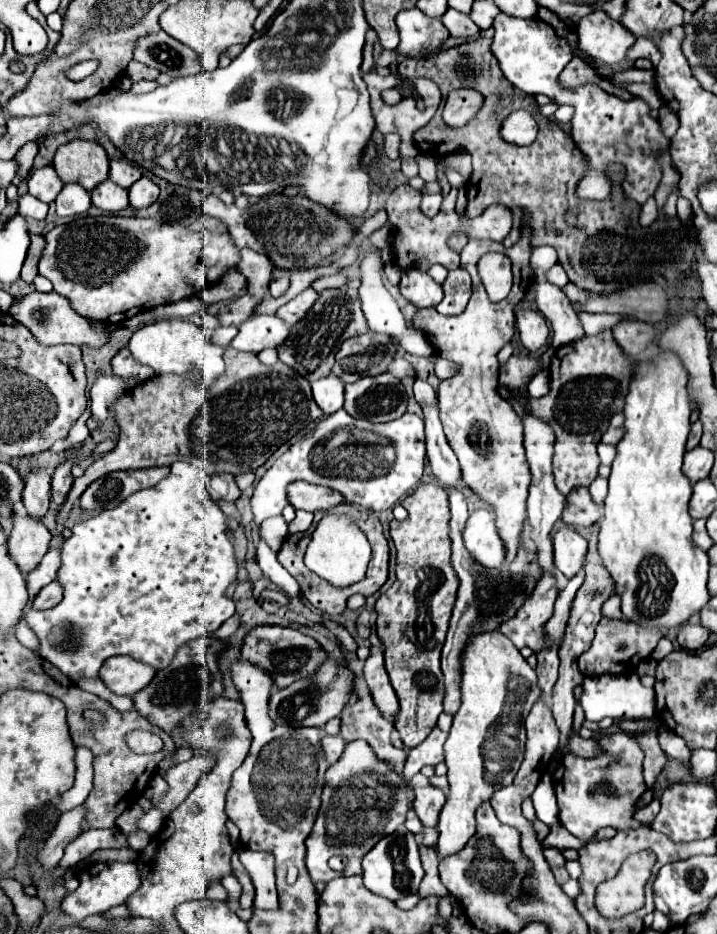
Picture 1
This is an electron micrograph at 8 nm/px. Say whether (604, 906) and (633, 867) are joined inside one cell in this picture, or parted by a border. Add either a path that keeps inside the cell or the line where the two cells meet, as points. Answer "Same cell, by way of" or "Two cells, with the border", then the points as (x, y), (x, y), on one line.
Same cell, by way of (617, 887)

